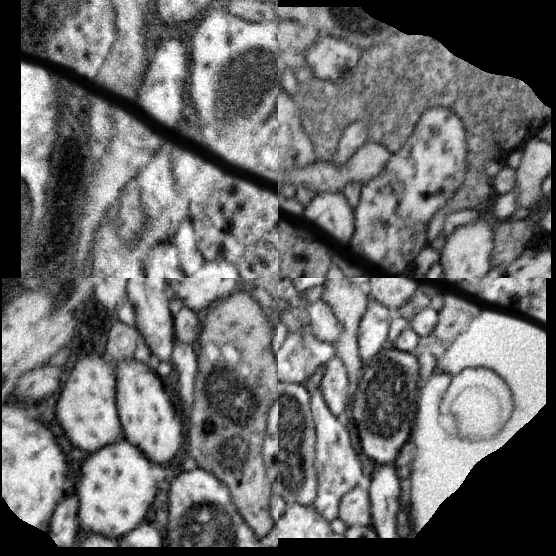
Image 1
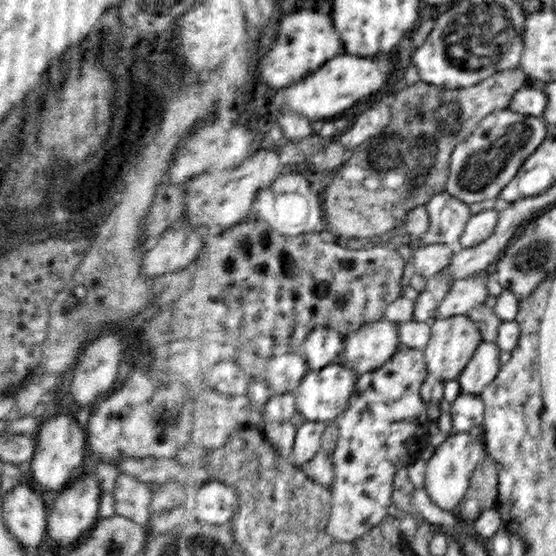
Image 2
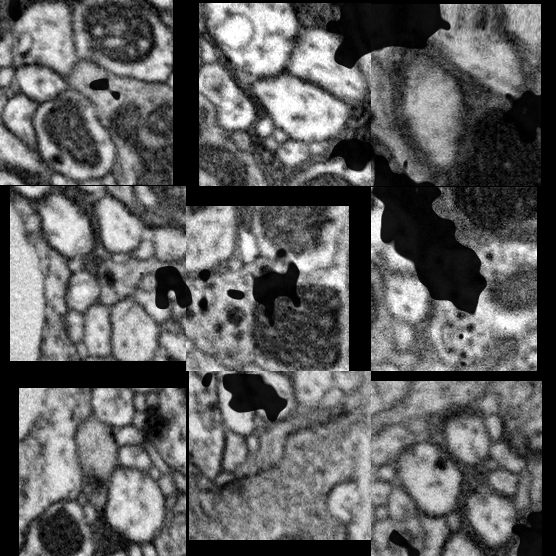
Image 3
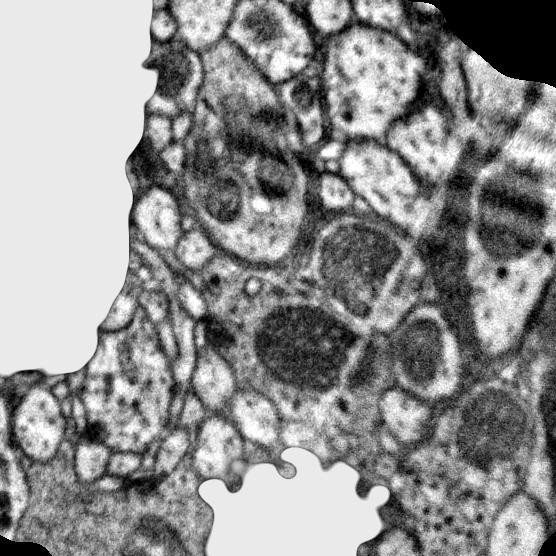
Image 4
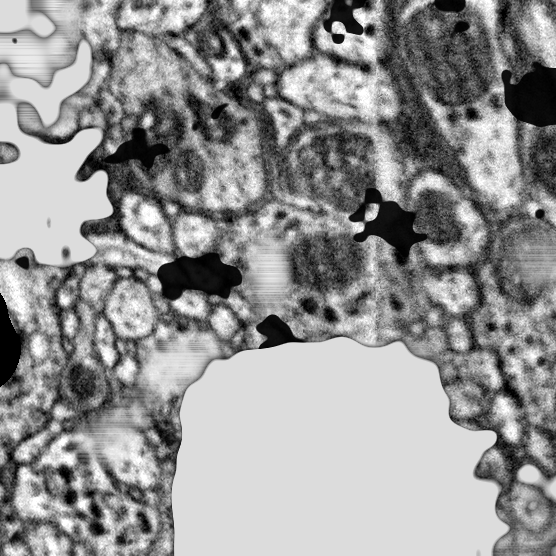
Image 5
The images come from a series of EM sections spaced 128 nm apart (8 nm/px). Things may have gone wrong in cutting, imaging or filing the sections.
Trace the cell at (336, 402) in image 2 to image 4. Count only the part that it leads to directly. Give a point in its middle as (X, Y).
(219, 457)

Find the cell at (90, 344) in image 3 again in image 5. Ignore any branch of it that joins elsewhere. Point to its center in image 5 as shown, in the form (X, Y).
(97, 281)

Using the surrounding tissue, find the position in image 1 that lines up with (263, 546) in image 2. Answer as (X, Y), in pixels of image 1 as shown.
(388, 53)

